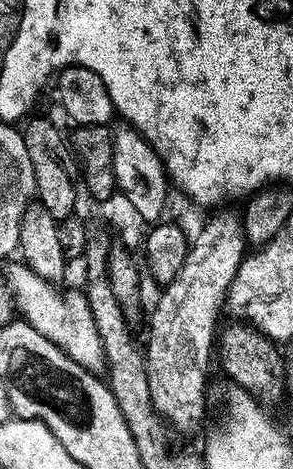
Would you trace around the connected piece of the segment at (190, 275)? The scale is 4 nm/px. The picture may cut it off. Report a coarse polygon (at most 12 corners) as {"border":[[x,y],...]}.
{"border":[[238,213],[199,230],[145,342],[172,431],[207,410],[207,361],[249,250]]}

